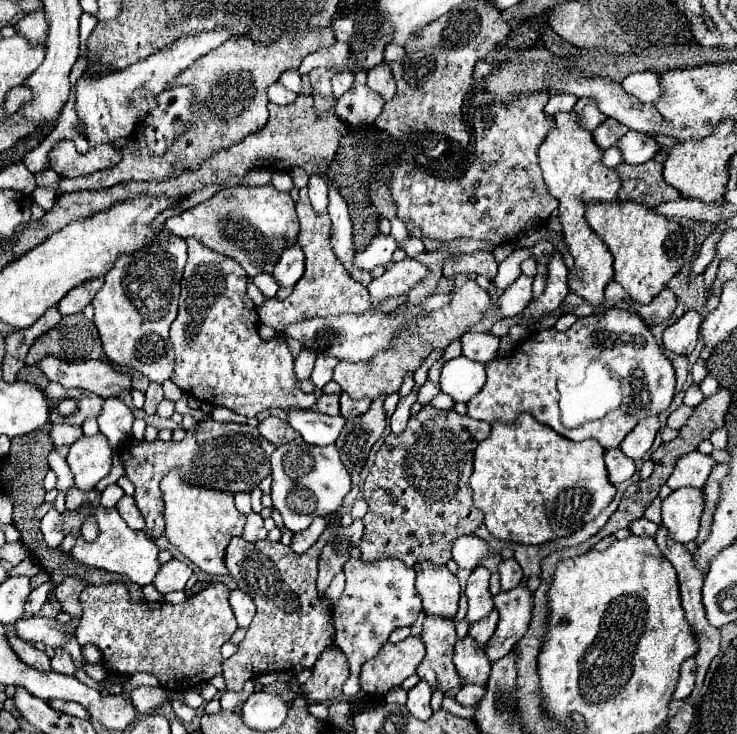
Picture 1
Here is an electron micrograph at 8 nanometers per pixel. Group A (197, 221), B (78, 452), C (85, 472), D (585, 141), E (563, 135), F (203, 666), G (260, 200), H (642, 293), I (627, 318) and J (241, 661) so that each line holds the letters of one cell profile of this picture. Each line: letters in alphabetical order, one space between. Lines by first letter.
A G
B C
D E
F
H
I
J

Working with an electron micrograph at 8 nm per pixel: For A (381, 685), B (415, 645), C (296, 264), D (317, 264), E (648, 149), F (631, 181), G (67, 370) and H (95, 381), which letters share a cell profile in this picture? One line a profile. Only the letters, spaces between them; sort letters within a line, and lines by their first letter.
A B
C
D
E
F
G H

